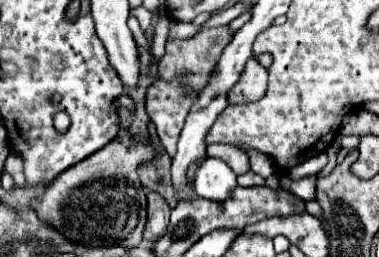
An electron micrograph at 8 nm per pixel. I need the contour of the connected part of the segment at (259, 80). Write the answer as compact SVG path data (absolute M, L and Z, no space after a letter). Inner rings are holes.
M249 59L247 67L239 79L239 83L229 93L229 103L239 101L255 101L267 89L267 71L259 65L259 61Z

